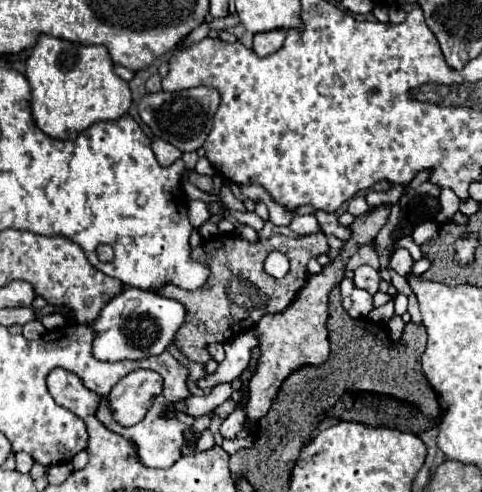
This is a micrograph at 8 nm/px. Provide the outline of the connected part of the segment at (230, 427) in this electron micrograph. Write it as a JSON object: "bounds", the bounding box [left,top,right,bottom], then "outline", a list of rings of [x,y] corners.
{"bounds":[220,403,246,439],"outline":[[[238,403],[236,413],[232,413],[230,417],[224,419],[224,423],[222,423],[222,427],[220,427],[220,433],[222,433],[224,439],[236,439],[236,437],[238,437],[240,429],[244,427],[244,417],[246,417],[244,407],[246,407],[244,403]]]}

